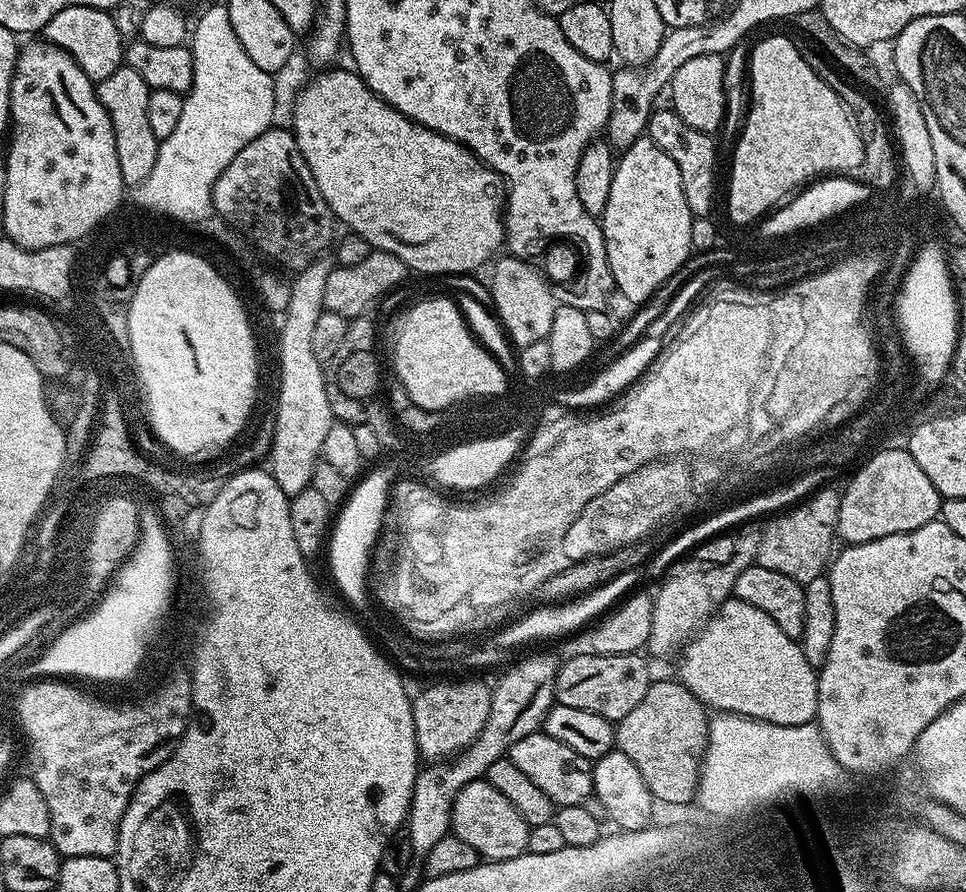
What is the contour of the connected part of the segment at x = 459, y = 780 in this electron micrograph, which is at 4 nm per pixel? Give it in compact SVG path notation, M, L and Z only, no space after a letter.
M552 654L518 660L499 673L500 681L492 688L490 718L486 718L482 734L474 738L472 745L461 750L457 756L443 762L429 763L424 766L428 768L421 767L417 771L406 821L413 857L424 857L437 844L438 838L449 835L452 803L454 798L458 798L458 790L462 790L462 786L481 779L487 773L490 762L498 762L498 758L505 755L508 748L518 742L518 738L526 738L526 734L541 731L546 714L556 698L558 661Z

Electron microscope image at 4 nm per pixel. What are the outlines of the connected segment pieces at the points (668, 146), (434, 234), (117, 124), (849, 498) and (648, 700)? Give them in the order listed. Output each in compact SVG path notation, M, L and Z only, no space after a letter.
M668 106L653 111L646 134L677 164L678 175L682 177L682 194L686 194L686 206L690 206L693 217L711 217L712 199L716 196L716 144L712 141L715 139L707 132L694 130L694 126L686 126L686 122Z
M340 67L321 71L324 72L321 76L314 77L297 94L296 105L292 108L292 124L290 123L290 131L298 142L298 150L302 158L306 158L310 166L310 174L314 174L314 182L318 182L318 190L322 198L326 198L326 206L333 217L339 223L341 220L348 227L345 229L349 233L362 237L373 249L394 254L404 264L405 269L411 271L413 268L414 271L425 272L428 276L444 276L447 272L472 272L475 268L482 267L484 263L487 265L501 251L499 250L500 243L506 240L506 225L502 215L502 188L496 173L487 164L483 164L470 149L465 148L456 140L416 124L398 110L394 110L381 96L375 96L368 89L364 79L355 70L348 69L347 72L346 69Z
M122 66L110 74L110 78L102 78L96 84L96 93L110 114L110 126L114 126L114 146L118 150L118 167L122 170L125 185L139 186L150 178L150 170L154 170L154 158L158 158L160 141L154 138L154 129L150 126L150 117L146 115L146 102L150 89L135 70Z
M903 447L884 448L853 474L848 489L843 489L836 530L845 545L881 540L890 534L926 526L926 522L939 517L941 503L942 497L934 482L926 478L922 466L914 462L908 451Z
M653 679L642 702L615 725L615 747L638 766L638 774L642 774L642 782L646 782L646 790L650 790L653 801L693 803L700 761L708 741L709 719L709 709L679 679Z

